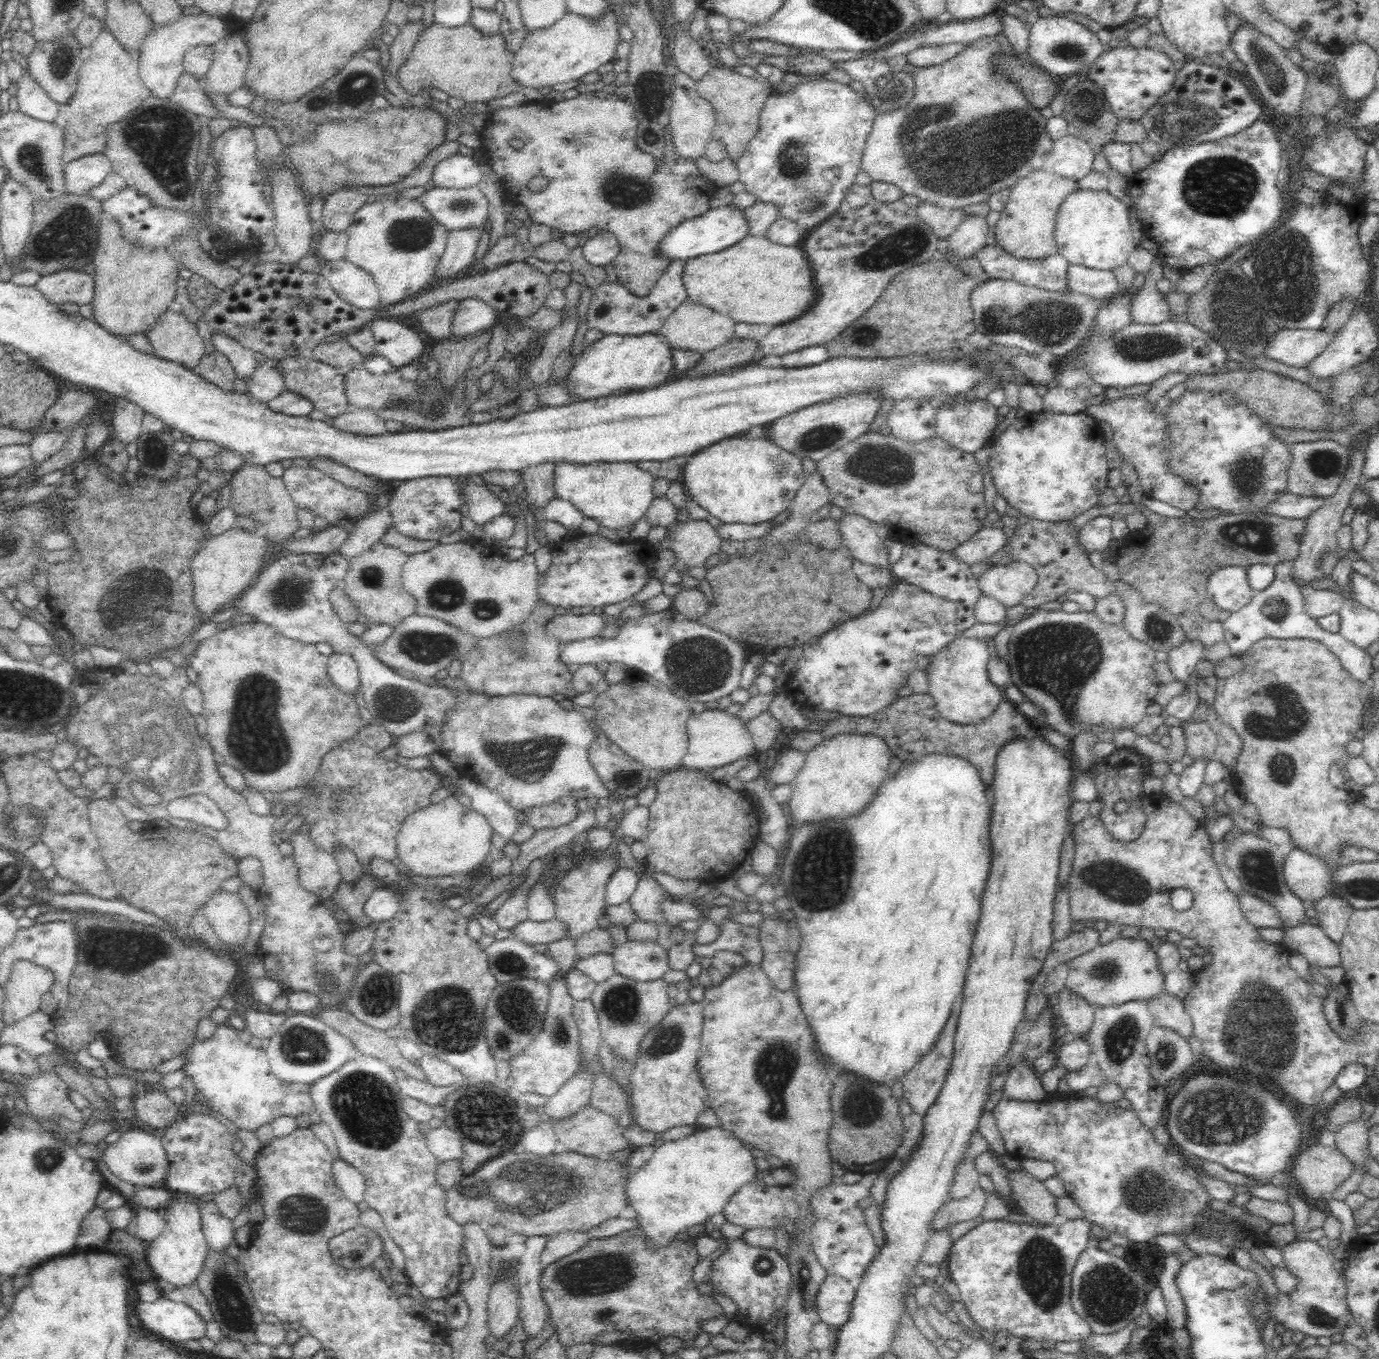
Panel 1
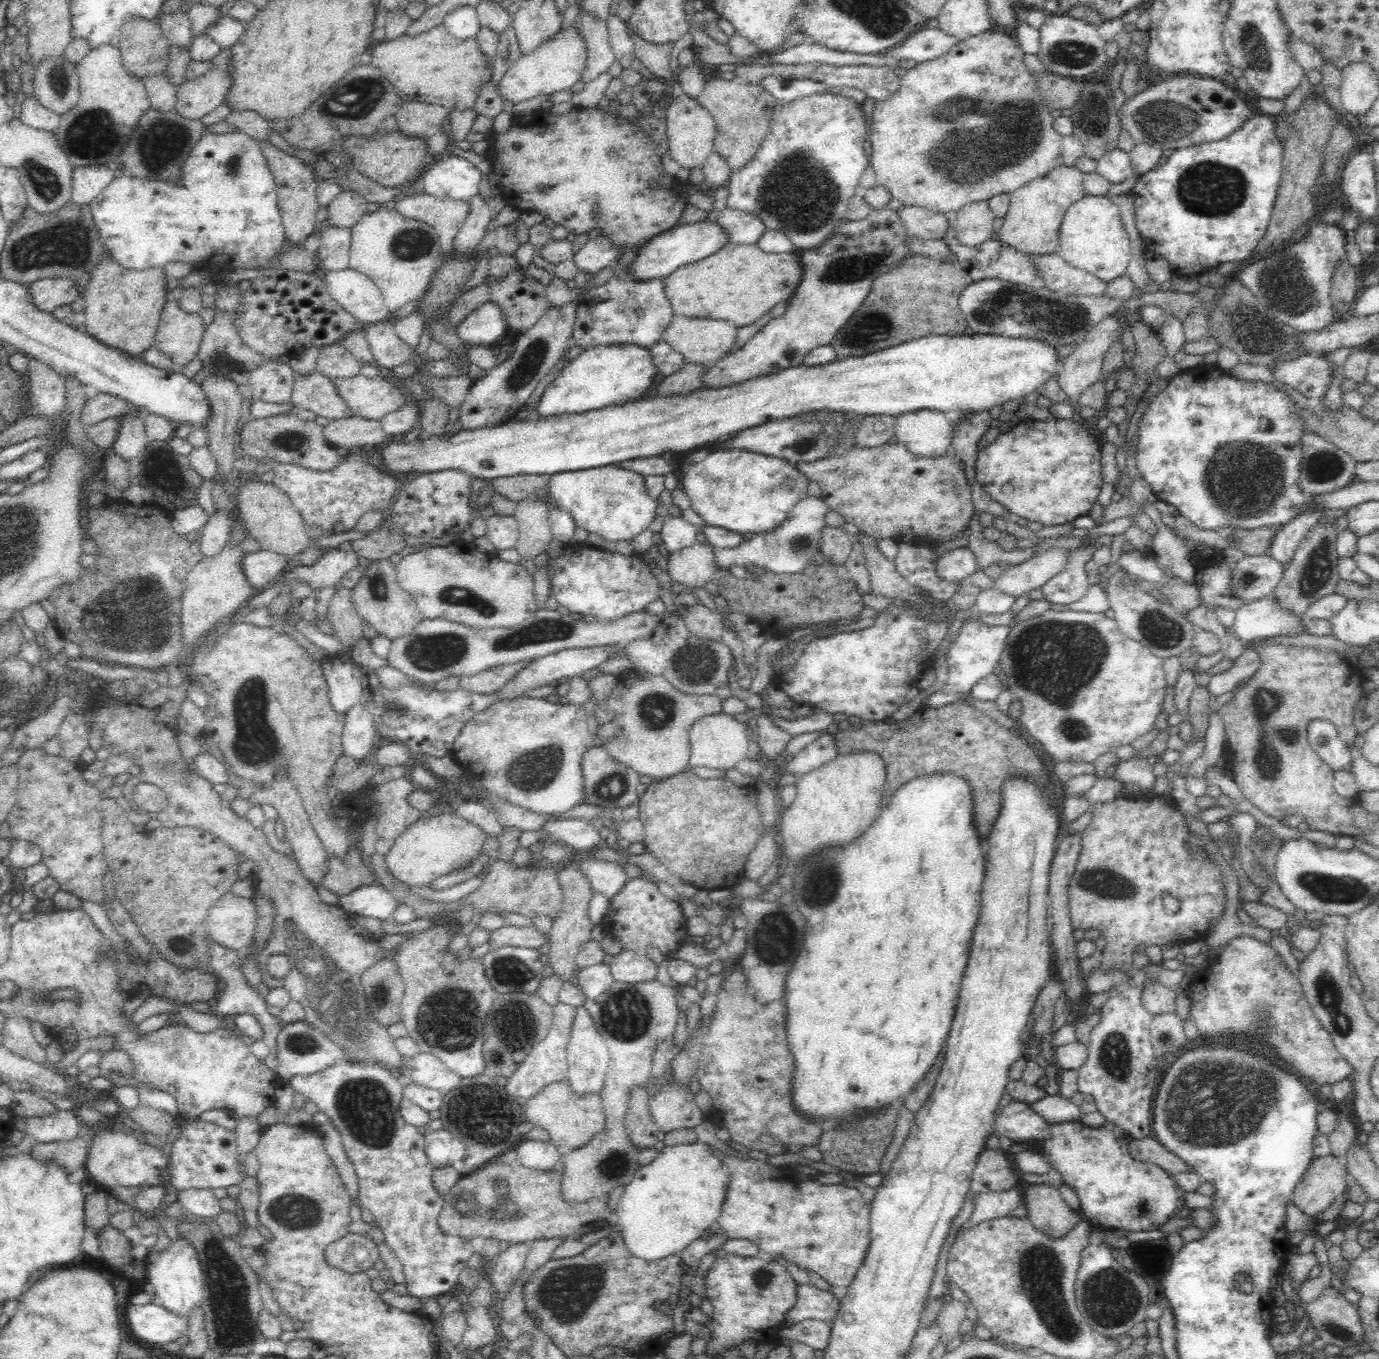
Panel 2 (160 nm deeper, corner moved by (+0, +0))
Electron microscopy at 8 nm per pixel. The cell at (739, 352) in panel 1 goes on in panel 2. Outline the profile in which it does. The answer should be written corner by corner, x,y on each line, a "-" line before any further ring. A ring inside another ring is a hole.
686,363
678,372
666,376
660,380
656,386
655,395
662,397
673,397
674,395
687,395
700,389
702,381
700,374
702,370
706,370
708,365

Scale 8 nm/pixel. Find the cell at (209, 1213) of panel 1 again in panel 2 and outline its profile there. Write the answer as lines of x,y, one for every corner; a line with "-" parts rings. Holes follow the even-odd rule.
190,1188
177,1191
177,1200
188,1214
199,1218
214,1218
221,1213
219,1199
214,1195
214,1189

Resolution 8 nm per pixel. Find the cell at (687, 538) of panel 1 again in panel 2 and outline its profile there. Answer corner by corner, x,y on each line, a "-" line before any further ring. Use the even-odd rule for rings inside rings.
699,541
676,553
668,553
667,558
666,572
672,582
681,584
684,590
690,592
698,587
704,588
717,571
712,547

